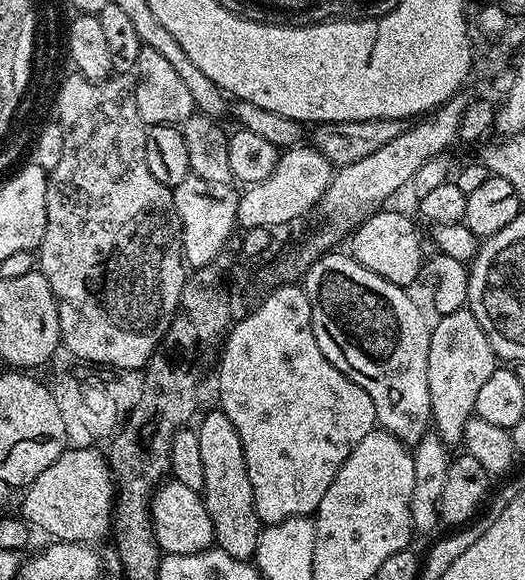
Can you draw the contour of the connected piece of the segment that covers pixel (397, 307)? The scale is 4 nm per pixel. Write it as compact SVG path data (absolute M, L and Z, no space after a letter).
M327 251L317 261L309 262L304 280L308 303L312 307L312 331L324 359L332 363L352 383L368 391L372 407L376 407L378 425L396 439L411 447L428 432L432 425L430 396L428 395L428 351L430 350L431 322L427 314L412 303L410 293L396 283L388 283L376 271L368 271L359 261L345 252Z

